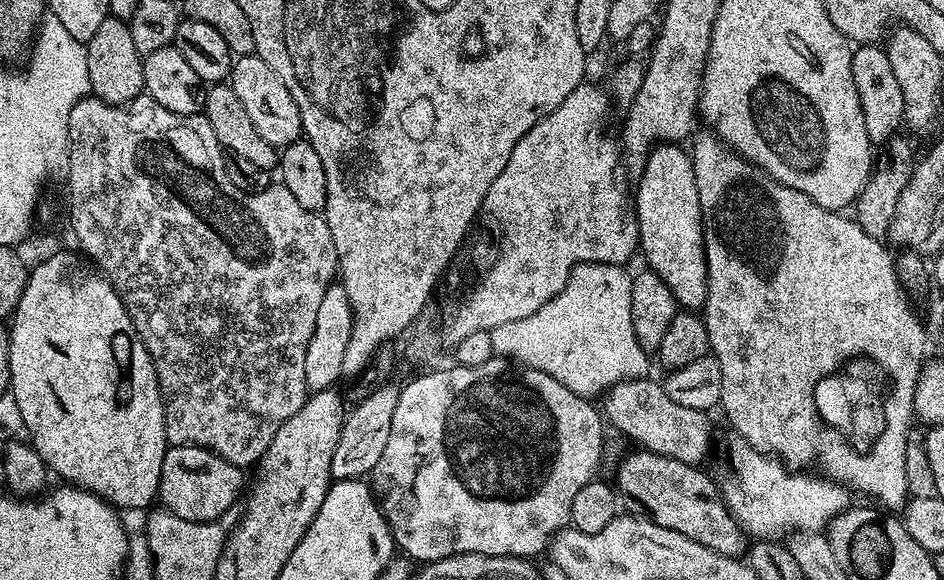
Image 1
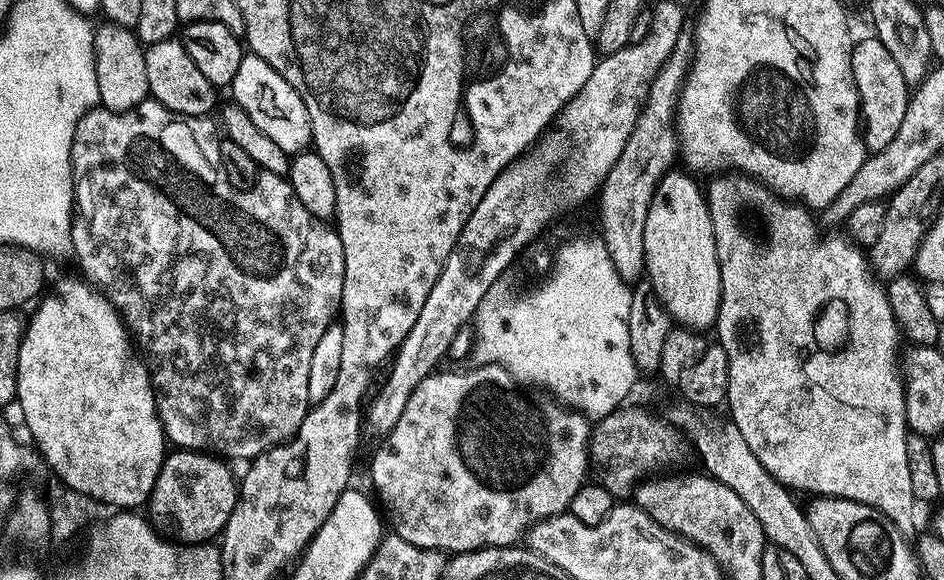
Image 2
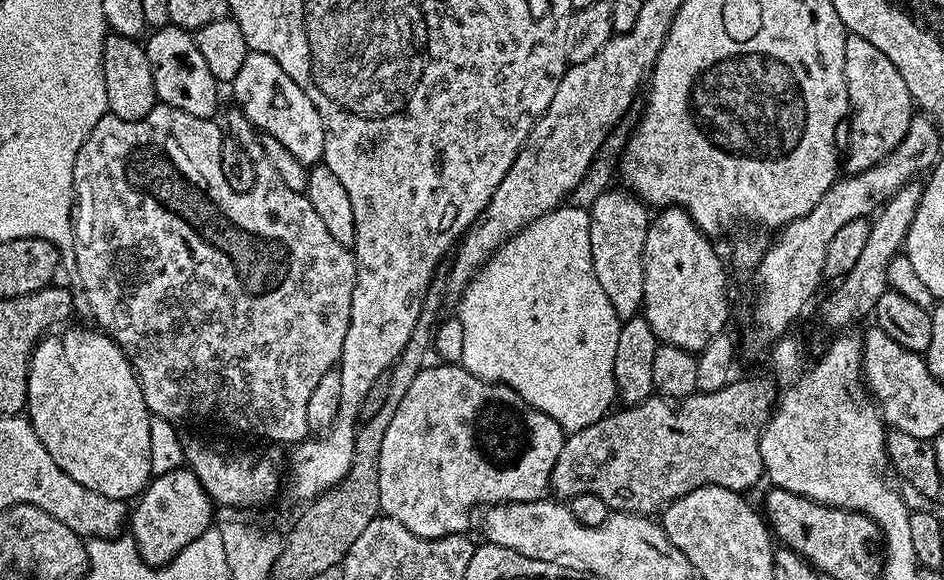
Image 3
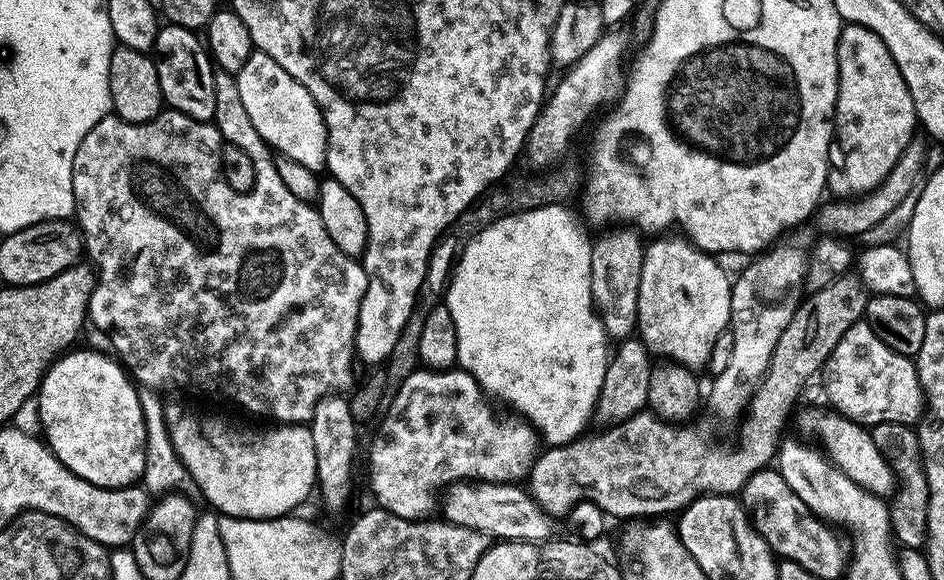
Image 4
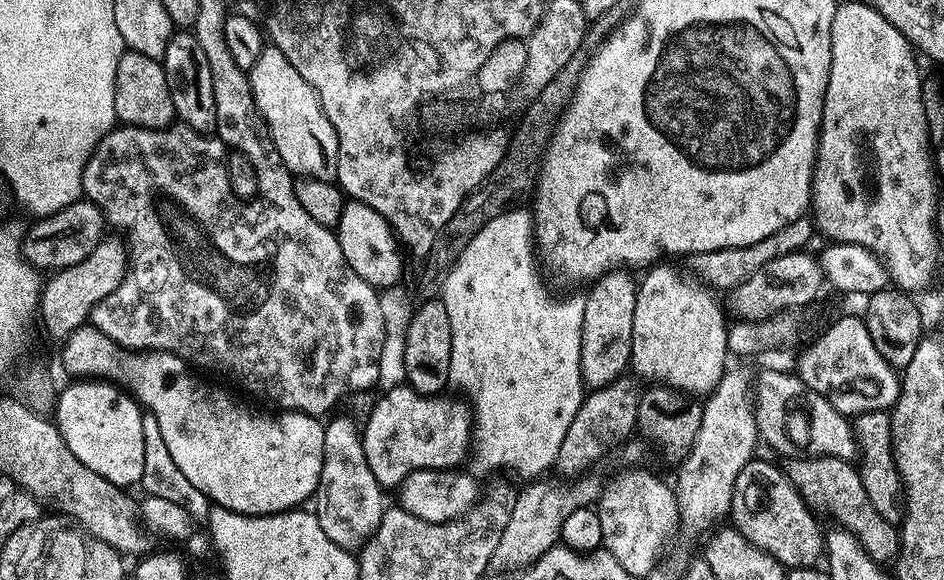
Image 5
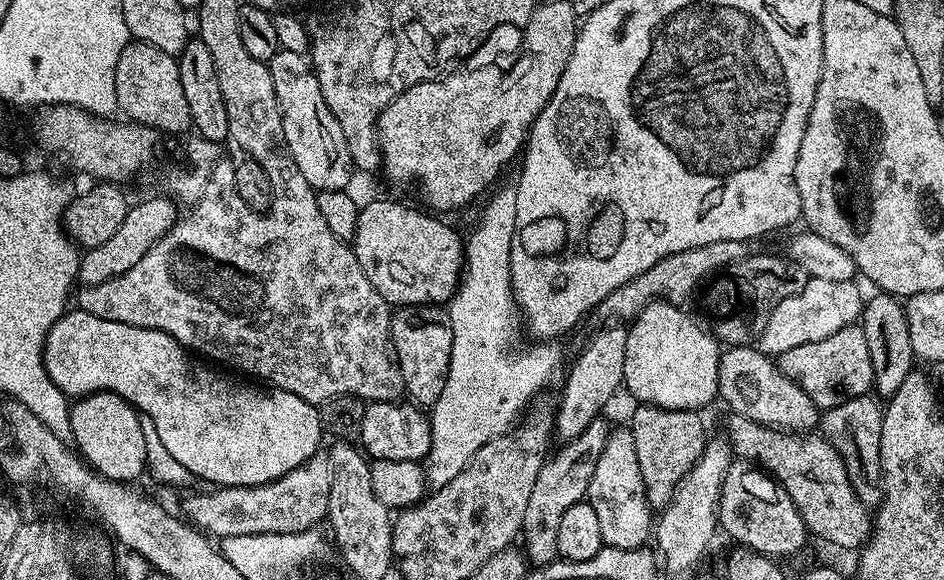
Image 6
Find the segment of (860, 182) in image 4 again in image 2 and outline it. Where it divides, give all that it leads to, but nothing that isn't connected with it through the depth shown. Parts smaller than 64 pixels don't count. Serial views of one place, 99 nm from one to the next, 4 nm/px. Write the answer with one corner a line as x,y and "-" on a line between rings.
875,38
857,39
852,46
852,73
856,83
856,93
860,95
860,115
862,117
862,139
869,153
886,150
902,126
906,114
910,85
902,78
898,62
890,58
890,50

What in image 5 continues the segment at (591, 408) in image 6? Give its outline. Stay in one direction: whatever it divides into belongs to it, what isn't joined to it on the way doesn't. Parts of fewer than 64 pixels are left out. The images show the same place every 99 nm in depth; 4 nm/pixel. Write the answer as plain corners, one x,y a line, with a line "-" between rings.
616,268
591,281
589,292
584,296
584,317
582,318
582,354
580,373
589,389
601,388
614,382
629,371
632,362
632,339
634,338
634,302
638,280
631,271

